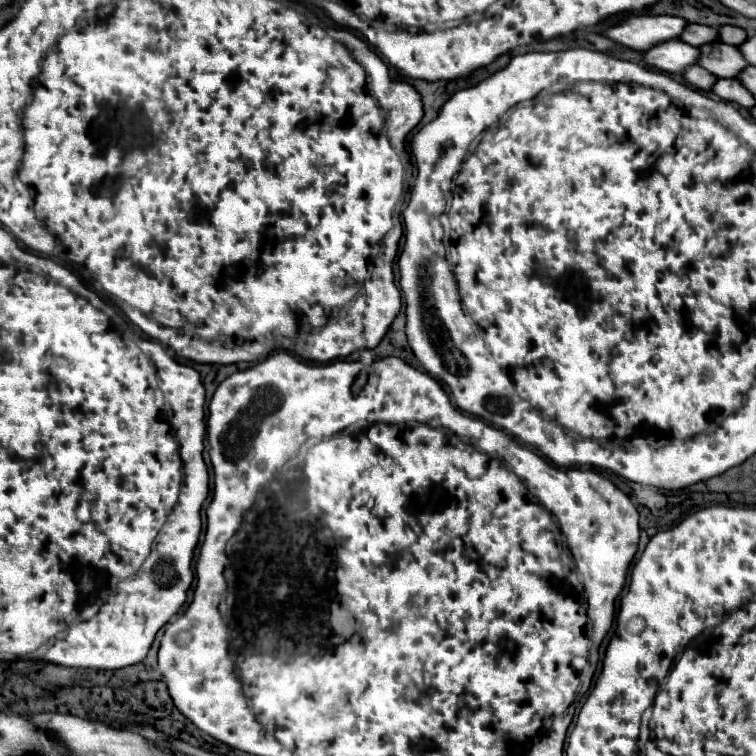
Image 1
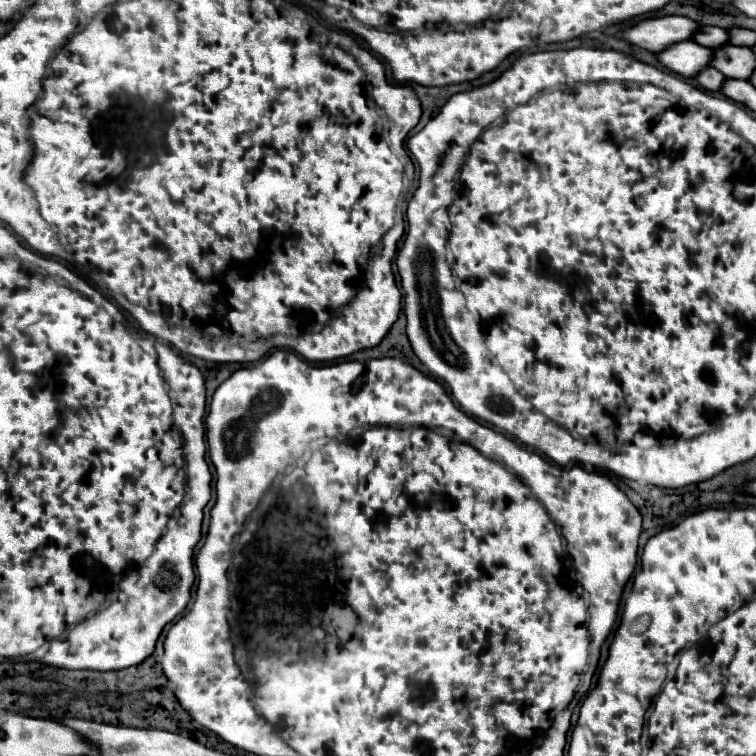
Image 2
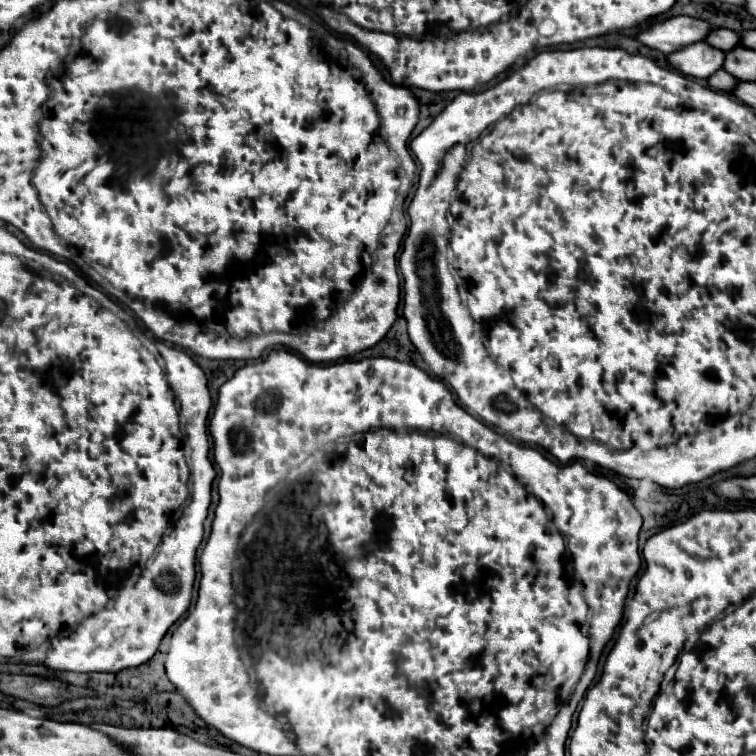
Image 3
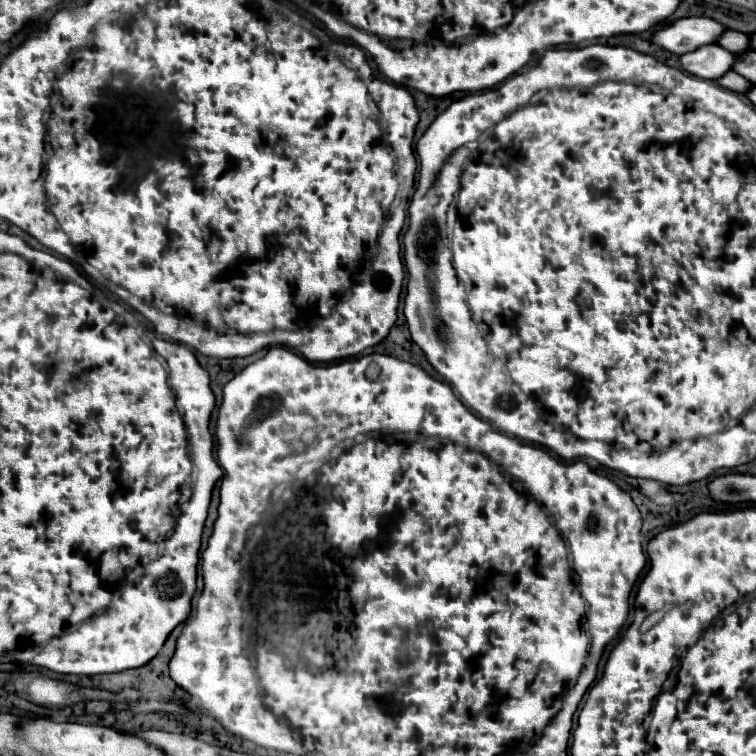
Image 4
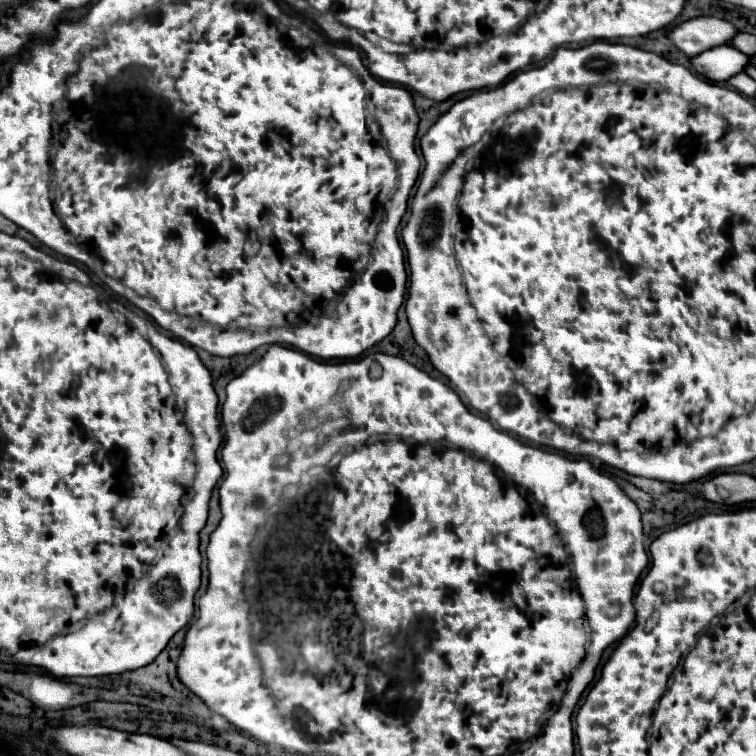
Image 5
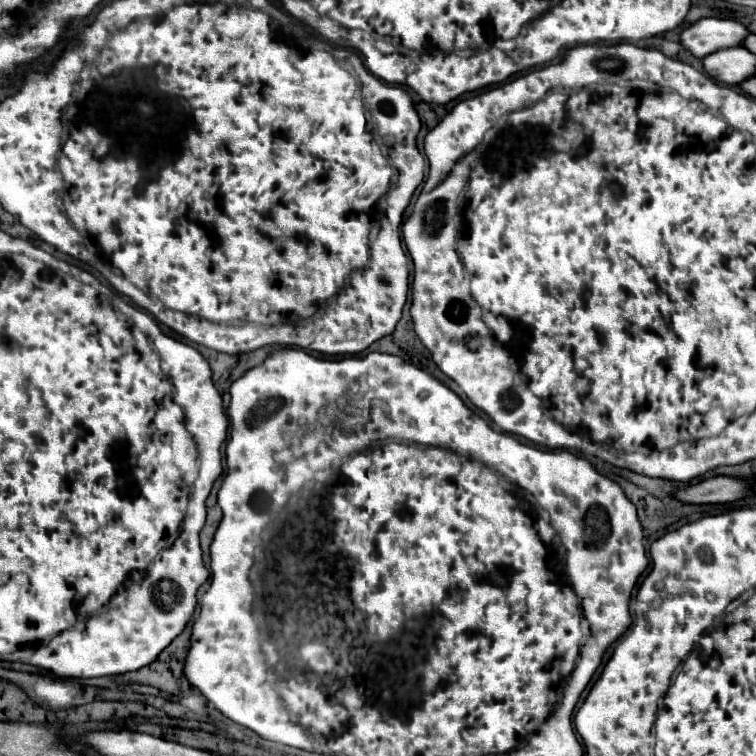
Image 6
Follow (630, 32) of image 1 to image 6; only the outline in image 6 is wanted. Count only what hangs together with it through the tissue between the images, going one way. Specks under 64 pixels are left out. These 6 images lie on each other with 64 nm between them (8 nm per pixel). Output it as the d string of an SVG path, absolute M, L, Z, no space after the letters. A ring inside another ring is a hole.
M704 18L682 32L680 42L698 58L712 52L742 46L742 40L750 36L750 30L738 20L728 18Z

